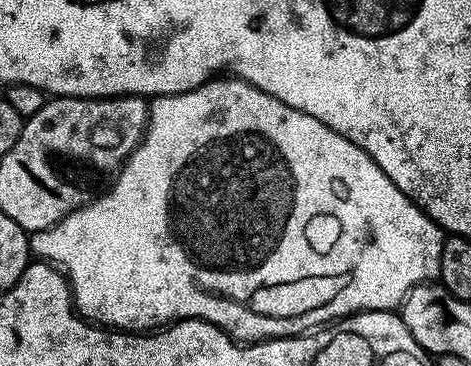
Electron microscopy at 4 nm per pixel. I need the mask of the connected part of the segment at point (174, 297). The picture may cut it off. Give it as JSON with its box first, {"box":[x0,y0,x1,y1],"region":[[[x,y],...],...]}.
{"box":[29,76,446,344],"region":[[[217,76],[194,90],[154,97],[149,102],[145,137],[133,149],[108,189],[51,228],[36,231],[30,237],[29,248],[34,259],[44,260],[64,271],[73,292],[74,307],[90,323],[126,332],[153,332],[180,322],[182,318],[201,318],[224,330],[238,343],[252,344],[268,338],[292,338],[313,332],[364,310],[396,311],[416,286],[432,283],[440,275],[446,237],[446,231],[391,184],[387,172],[371,160],[366,150],[339,136],[339,132],[315,120],[315,116],[307,116],[275,100],[275,96],[241,78]]]}

